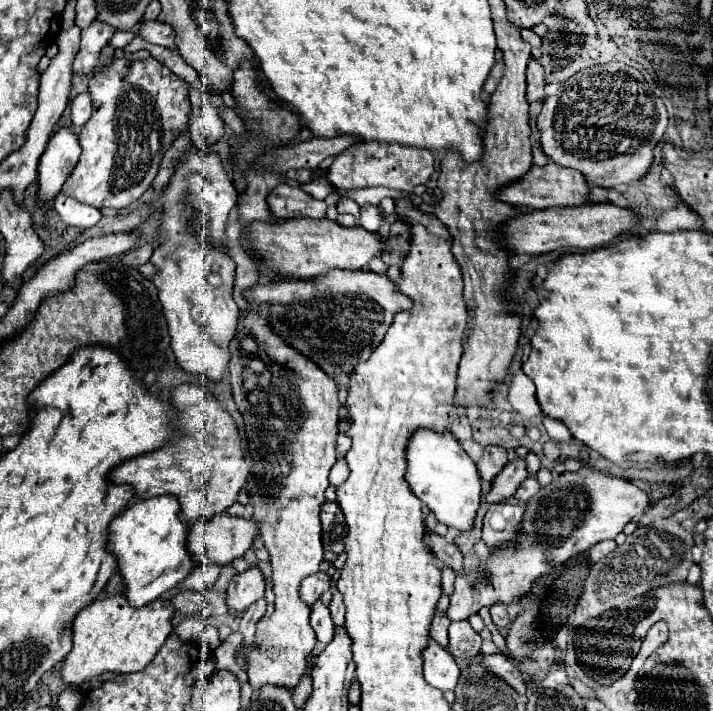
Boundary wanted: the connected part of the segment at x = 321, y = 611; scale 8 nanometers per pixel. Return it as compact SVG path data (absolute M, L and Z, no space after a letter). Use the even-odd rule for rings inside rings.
M318 601L314 607L312 607L312 613L310 613L310 625L318 637L320 643L328 645L334 637L334 623L332 623L332 617L330 617L330 609Z

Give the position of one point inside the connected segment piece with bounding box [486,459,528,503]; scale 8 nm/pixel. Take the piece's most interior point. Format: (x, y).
(508, 480)

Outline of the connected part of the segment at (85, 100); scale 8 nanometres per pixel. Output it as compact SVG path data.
M80 93L80 95L72 101L72 115L70 115L70 119L72 119L74 131L78 131L78 129L88 121L90 113L92 113L92 105L90 105L88 93Z

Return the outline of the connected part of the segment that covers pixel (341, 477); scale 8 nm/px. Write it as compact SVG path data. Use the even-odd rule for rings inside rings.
M340 459L340 461L332 467L332 471L330 471L330 483L332 483L334 487L340 487L340 485L346 481L348 473L350 473L350 469L348 469L346 461Z

